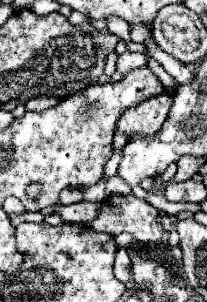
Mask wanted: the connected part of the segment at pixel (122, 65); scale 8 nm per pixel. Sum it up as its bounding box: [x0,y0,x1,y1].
[117,52,147,74]

